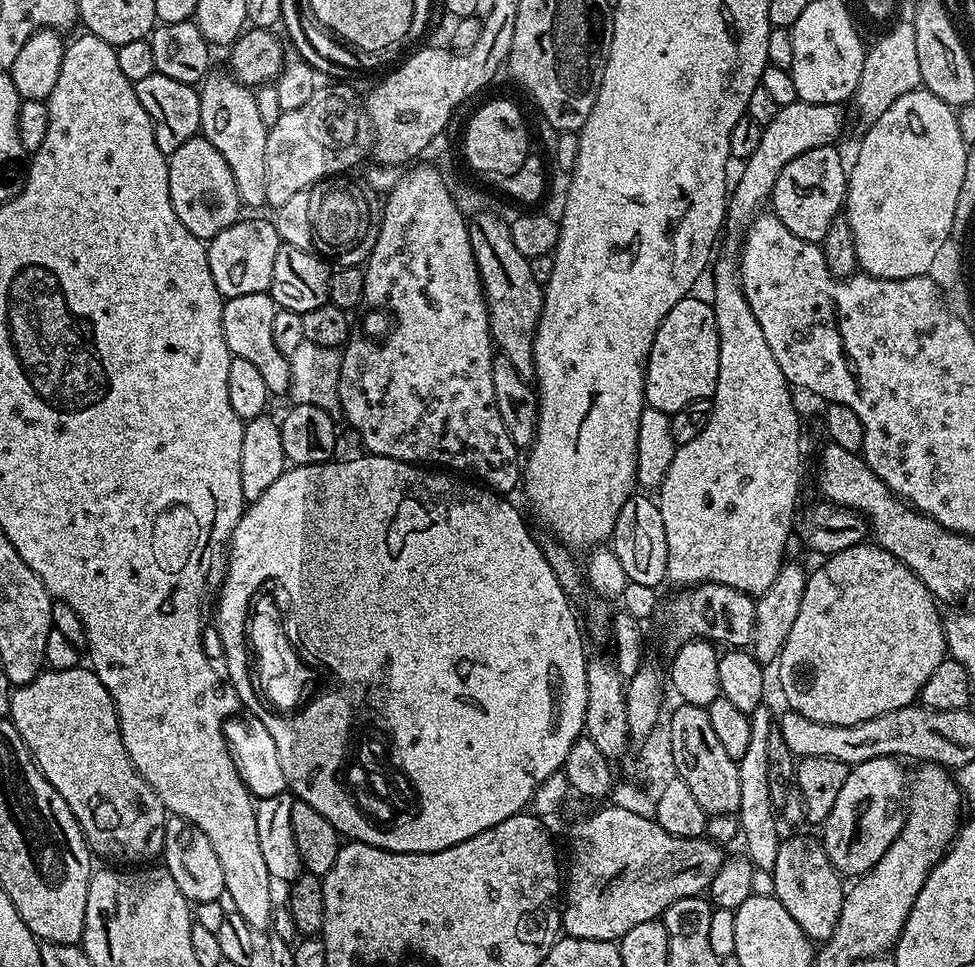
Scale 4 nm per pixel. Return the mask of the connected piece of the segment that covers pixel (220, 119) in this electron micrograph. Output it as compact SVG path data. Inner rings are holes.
M227 71L216 72L204 77L199 85L200 132L205 140L226 158L230 174L238 186L241 205L245 209L265 207L266 198L266 138L268 127L258 115L255 91L249 85L240 83Z

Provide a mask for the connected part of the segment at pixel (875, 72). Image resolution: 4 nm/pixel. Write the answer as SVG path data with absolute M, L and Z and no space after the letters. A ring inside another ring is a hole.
M912 22L896 24L885 36L877 38L864 53L862 78L856 87L854 105L860 115L861 125L867 126L878 122L886 110L902 94L910 94L915 88L921 87L918 70L917 43L915 41L915 26Z

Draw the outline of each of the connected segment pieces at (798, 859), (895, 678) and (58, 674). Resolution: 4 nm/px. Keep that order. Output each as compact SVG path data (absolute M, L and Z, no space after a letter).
M792 836L781 839L770 879L774 886L773 895L782 902L782 906L785 906L809 939L823 942L832 936L846 890L842 886L841 875L830 862L823 843L817 837Z
M865 542L858 546L850 546L850 550L835 552L823 561L821 568L808 572L806 590L802 594L802 606L798 610L798 618L790 635L786 638L786 646L782 646L778 669L780 668L780 688L784 691L784 700L791 711L802 714L814 722L822 722L830 726L854 726L858 722L866 722L870 718L878 718L878 714L890 714L890 710L907 708L917 703L920 691L926 686L930 674L938 670L938 666L946 658L948 643L944 637L944 620L938 607L938 601L932 591L916 577L914 570L906 567L901 560L894 558L885 548L875 542Z
M91 667L44 670L29 684L13 687L7 719L18 730L46 782L50 782L50 786L54 786L54 790L62 794L62 802L70 806L70 814L74 814L84 841L97 857L105 856L108 859L105 861L115 862L120 866L140 866L145 862L155 861L152 859L155 856L157 859L163 853L166 819L164 803L130 762L126 746L122 742L116 704Z

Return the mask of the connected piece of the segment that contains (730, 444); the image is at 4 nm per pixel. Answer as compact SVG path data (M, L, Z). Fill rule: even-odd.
M796 99L792 104L782 104L778 114L770 123L764 125L762 130L762 139L758 142L754 154L750 154L748 160L743 161L740 177L735 177L734 183L730 188L728 198L728 214L724 222L724 232L722 243L718 248L718 255L710 268L710 277L712 276L712 296L710 303L714 310L714 318L718 322L718 334L720 335L720 349L718 350L718 382L714 394L710 397L712 401L712 413L710 422L706 422L702 434L698 438L693 438L690 442L679 445L676 453L673 454L673 462L666 470L665 477L662 478L658 487L658 503L660 513L662 514L662 526L666 526L666 554L668 555L668 575L667 583L680 584L676 586L688 586L693 582L707 582L710 584L721 584L727 588L733 588L739 592L747 592L749 596L755 598L761 596L774 582L778 575L778 570L786 562L784 551L788 548L788 539L794 536L794 521L798 516L798 507L796 508L796 499L800 496L800 416L796 413L796 404L792 401L794 395L788 379L778 370L778 362L774 362L774 354L770 354L770 346L766 343L766 334L762 334L762 326L758 318L754 318L754 310L750 310L750 302L746 302L746 294L740 285L740 249L742 247L742 237L748 231L752 221L760 215L762 209L769 203L774 182L778 182L778 174L782 174L782 166L786 162L794 162L798 154L806 154L806 150L814 150L823 144L835 145L836 139L840 136L840 131L844 128L845 109L838 104L815 104L805 100Z

